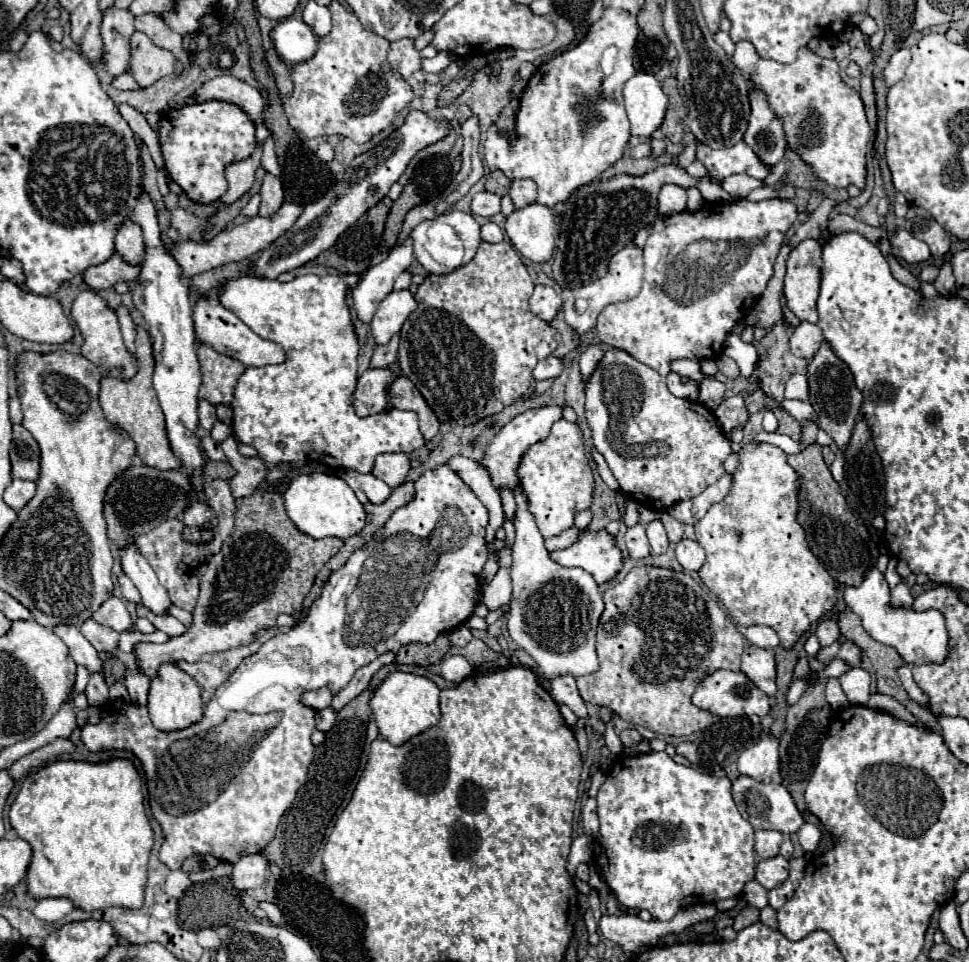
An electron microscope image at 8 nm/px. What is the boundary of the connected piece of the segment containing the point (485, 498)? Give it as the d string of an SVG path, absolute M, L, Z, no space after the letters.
M452 457L448 459L448 467L476 493L476 497L486 505L488 515L490 515L490 523L486 527L486 543L494 543L496 541L496 531L502 527L504 523L504 511L502 511L502 501L500 495L496 491L496 487L492 485L492 479L488 477L488 471L476 463L474 459L458 459L458 463L452 463Z

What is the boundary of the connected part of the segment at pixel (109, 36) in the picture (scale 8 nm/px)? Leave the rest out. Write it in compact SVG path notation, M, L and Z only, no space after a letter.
M108 9L106 17L102 21L102 37L106 45L106 57L104 57L104 69L118 77L128 71L130 61L130 37L136 31L134 29L134 15L130 11L122 9Z

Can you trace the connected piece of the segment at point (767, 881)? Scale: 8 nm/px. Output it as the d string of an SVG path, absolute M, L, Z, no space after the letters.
M782 855L758 861L758 865L756 865L756 881L762 887L766 887L768 891L780 887L786 879L788 879L788 859L784 859Z

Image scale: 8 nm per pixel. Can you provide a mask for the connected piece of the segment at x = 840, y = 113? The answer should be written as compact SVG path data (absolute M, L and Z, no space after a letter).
M740 41L736 43L732 63L742 73L748 73L750 79L768 95L772 111L784 123L788 147L810 163L820 179L834 187L864 187L866 151L872 131L860 95L846 87L834 59L822 59L804 47L798 51L794 63L784 65L760 59L748 41Z

